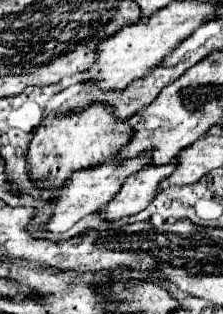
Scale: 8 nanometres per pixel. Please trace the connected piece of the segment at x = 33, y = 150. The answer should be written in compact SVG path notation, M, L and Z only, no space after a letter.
M92 102L82 112L76 114L60 114L44 120L30 142L28 162L30 162L30 178L40 188L58 188L62 186L72 172L106 162L118 154L126 142L132 138L130 120L120 120L112 106L102 102Z

